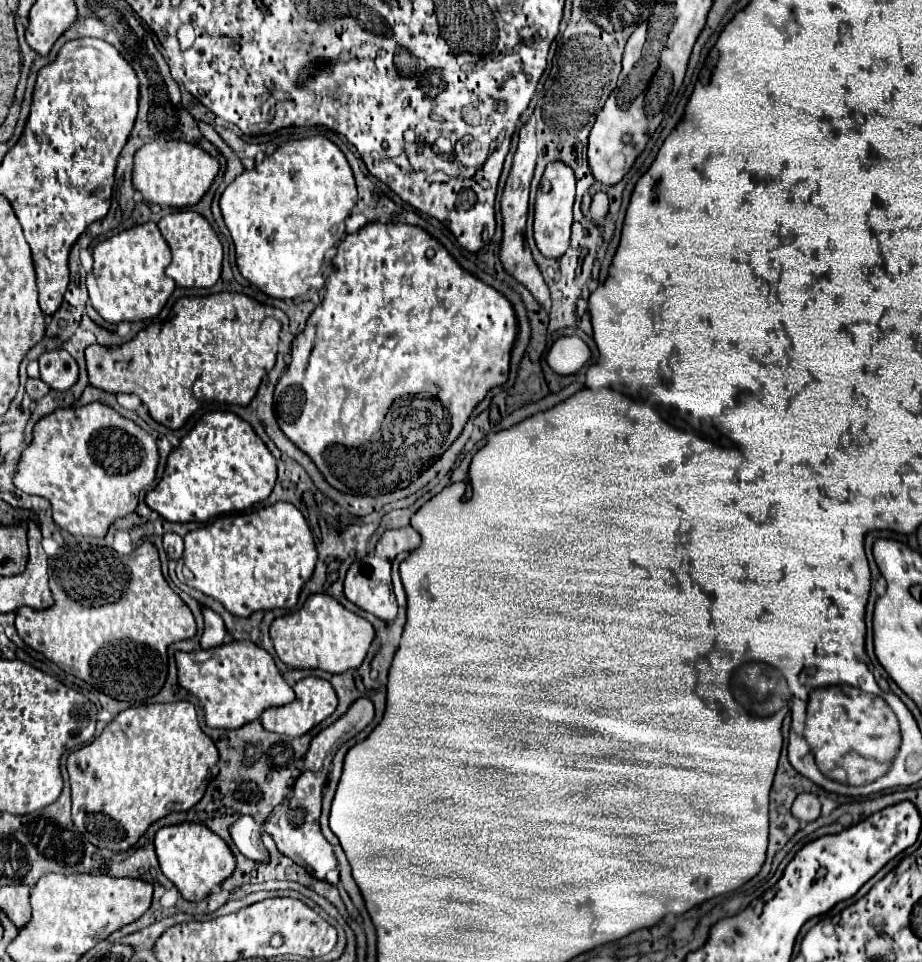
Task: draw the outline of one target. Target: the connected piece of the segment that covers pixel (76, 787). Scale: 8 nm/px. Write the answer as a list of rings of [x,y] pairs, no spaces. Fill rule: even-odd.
[[[172,701],[122,711],[108,723],[98,739],[70,753],[66,767],[72,787],[72,821],[76,829],[94,847],[120,853],[128,851],[154,821],[174,811],[188,811],[204,797],[206,785],[218,775],[218,751],[212,739],[200,729],[194,705],[188,701]]]

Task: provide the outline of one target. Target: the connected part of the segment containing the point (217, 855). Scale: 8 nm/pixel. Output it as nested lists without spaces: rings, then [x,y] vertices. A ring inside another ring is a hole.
[[[182,823],[182,825],[162,827],[156,833],[154,845],[162,873],[176,885],[176,889],[182,893],[186,901],[206,899],[236,869],[236,857],[232,855],[230,847],[212,831],[208,831],[208,827],[204,825]]]

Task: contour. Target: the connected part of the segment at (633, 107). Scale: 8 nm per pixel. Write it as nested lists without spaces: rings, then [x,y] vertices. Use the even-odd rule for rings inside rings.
[[[614,91],[608,97],[602,111],[598,113],[596,123],[590,131],[590,139],[588,139],[590,167],[592,167],[594,173],[604,171],[604,175],[606,175],[606,179],[600,179],[600,181],[604,181],[606,185],[618,183],[628,173],[628,169],[632,167],[632,163],[636,161],[636,155],[640,155],[640,151],[644,149],[644,145],[650,139],[654,129],[656,127],[650,125],[650,119],[646,117],[646,111],[644,111],[644,99],[634,99],[628,109],[620,109],[618,103],[616,103],[616,91]],[[626,135],[630,137],[630,143],[624,141]]]

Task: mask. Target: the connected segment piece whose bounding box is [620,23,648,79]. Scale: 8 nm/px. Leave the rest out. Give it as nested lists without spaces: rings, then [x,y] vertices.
[[[642,23],[642,25],[638,25],[638,29],[628,37],[626,49],[624,49],[624,59],[622,59],[622,75],[620,75],[620,79],[624,79],[624,77],[632,71],[634,63],[642,57],[642,49],[644,49],[644,43],[646,43],[646,29],[648,29],[648,25]]]

